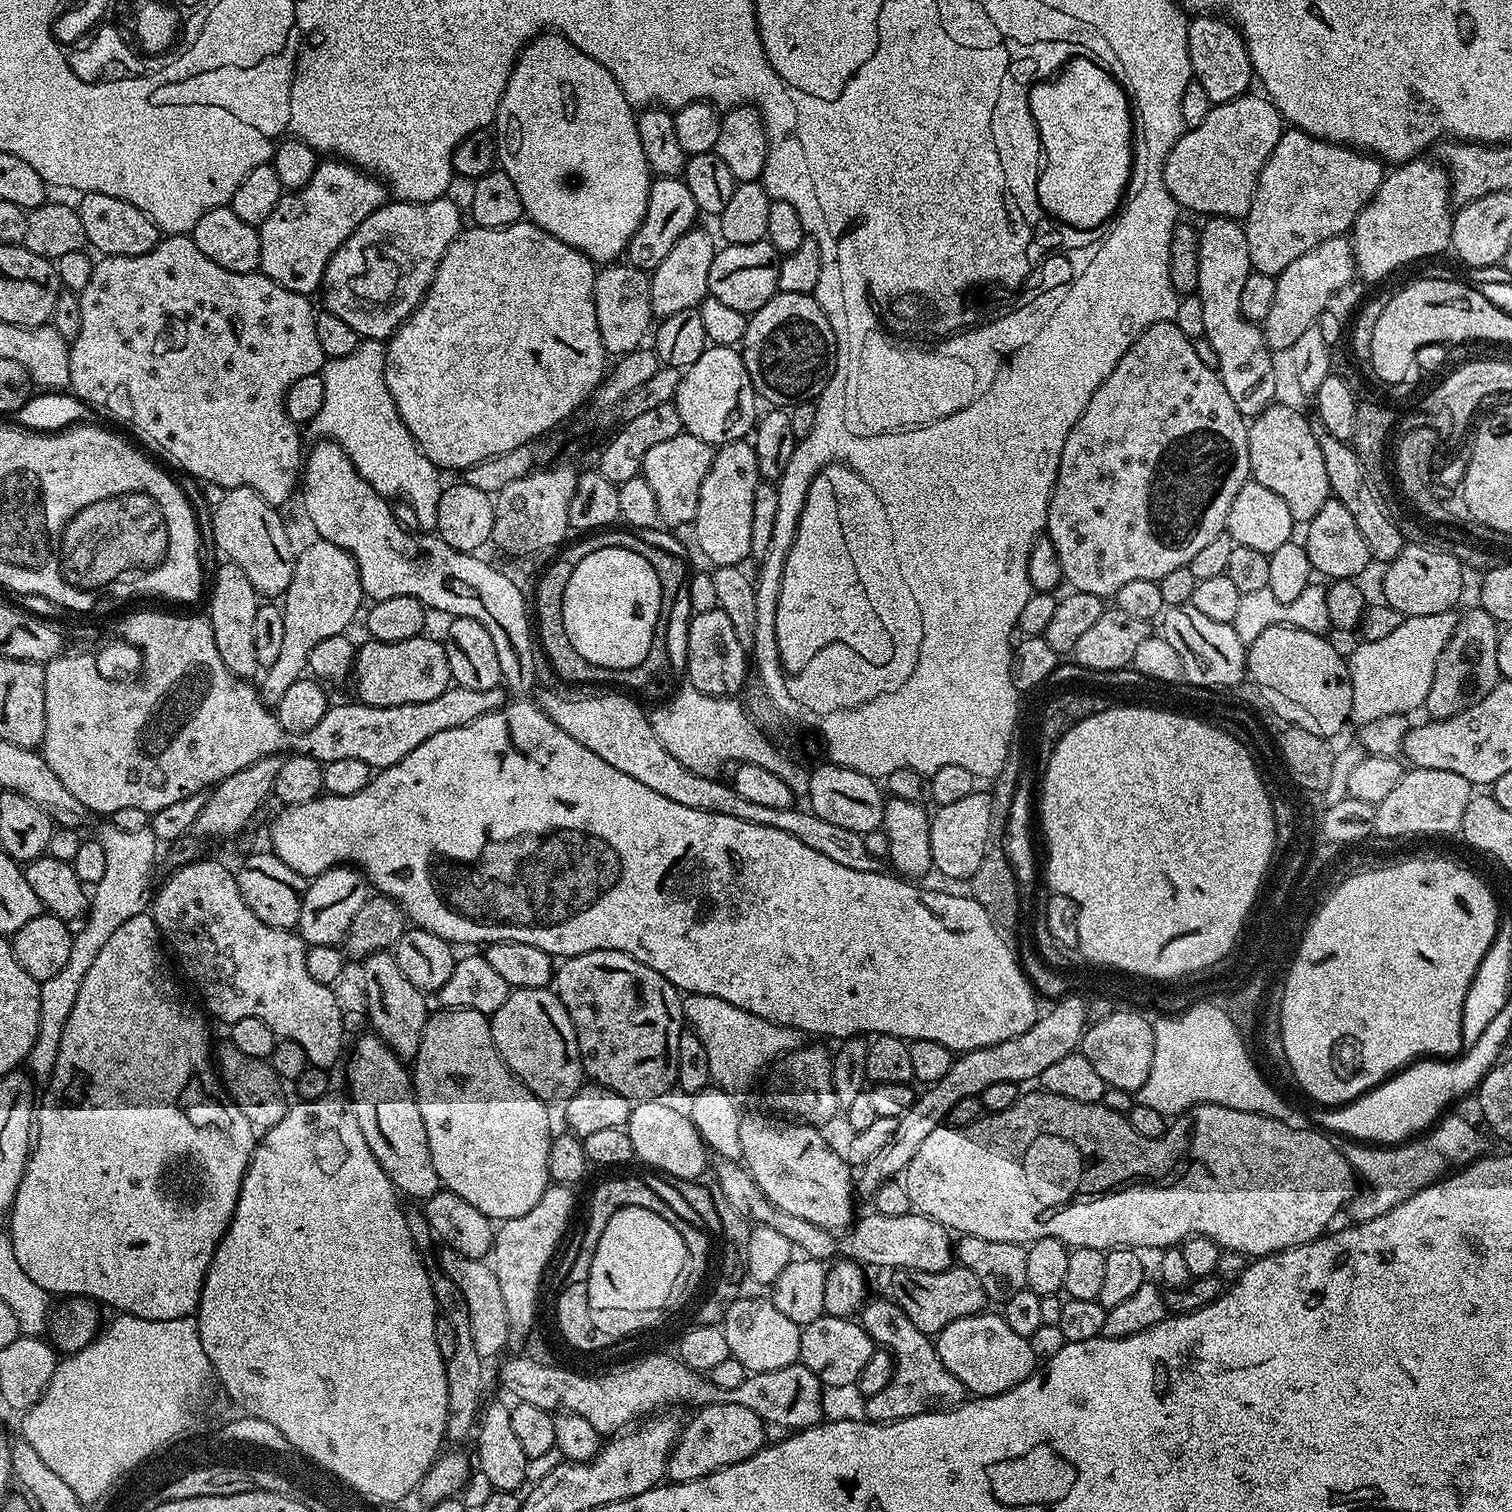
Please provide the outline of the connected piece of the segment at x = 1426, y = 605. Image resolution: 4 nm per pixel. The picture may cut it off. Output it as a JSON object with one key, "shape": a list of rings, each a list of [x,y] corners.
{"shape":[[[1405,543],[1404,549],[1394,559],[1387,561],[1382,600],[1405,618],[1453,611],[1464,592],[1466,568],[1461,559],[1455,551],[1439,552],[1432,547],[1428,544]]]}

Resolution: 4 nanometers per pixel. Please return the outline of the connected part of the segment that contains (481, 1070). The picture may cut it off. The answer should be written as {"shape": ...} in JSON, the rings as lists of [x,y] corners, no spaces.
{"shape":[[[444,1008],[439,1011],[433,1011],[429,1015],[422,1034],[422,1042],[414,1057],[416,1069],[413,1067],[410,1072],[418,1110],[422,1114],[422,1122],[426,1126],[426,1138],[430,1142],[430,1158],[434,1158],[434,1170],[438,1170],[438,1178],[447,1191],[458,1194],[458,1198],[466,1198],[466,1202],[470,1202],[470,1206],[482,1210],[482,1214],[489,1216],[493,1222],[522,1218],[522,1214],[529,1212],[538,1203],[538,1198],[542,1198],[542,1194],[547,1190],[550,1183],[548,1178],[548,1151],[554,1139],[554,1131],[552,1132],[552,1124],[548,1121],[549,1105],[534,1096],[532,1091],[525,1084],[520,1083],[513,1076],[511,1070],[504,1065],[504,1059],[498,1054],[492,1041],[492,1025],[485,1013],[478,1010],[466,1010],[465,1008]]]}

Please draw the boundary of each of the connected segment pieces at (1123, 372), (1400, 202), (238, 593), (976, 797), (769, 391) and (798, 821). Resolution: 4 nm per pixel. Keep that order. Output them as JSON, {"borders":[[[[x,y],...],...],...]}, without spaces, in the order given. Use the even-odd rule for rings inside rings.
{"borders":[[[[1173,321],[1158,322],[1147,328],[1133,342],[1130,350],[1122,354],[1118,366],[1110,370],[1098,390],[1094,390],[1094,398],[1090,398],[1086,410],[1082,410],[1082,418],[1074,422],[1074,430],[1070,430],[1066,446],[1062,446],[1062,458],[1058,462],[1046,529],[1047,539],[1052,541],[1058,554],[1058,562],[1062,566],[1062,574],[1069,589],[1101,598],[1112,598],[1118,590],[1122,590],[1122,586],[1126,586],[1126,582],[1135,582],[1138,578],[1163,581],[1164,576],[1171,572],[1176,572],[1179,568],[1181,571],[1190,562],[1190,558],[1198,554],[1198,550],[1203,550],[1213,538],[1218,538],[1218,534],[1225,531],[1230,505],[1234,503],[1238,490],[1242,490],[1242,486],[1250,479],[1249,421],[1238,410],[1238,406],[1234,406],[1224,381],[1220,379],[1219,371],[1202,363],[1202,358],[1198,358],[1192,343],[1193,340],[1182,334],[1182,330],[1178,330]]],[[[1424,159],[1393,167],[1378,186],[1372,201],[1364,205],[1352,223],[1352,253],[1361,281],[1384,280],[1391,272],[1423,256],[1436,256],[1451,245],[1454,205],[1448,173],[1435,159]]],[[[221,563],[216,577],[211,577],[212,597],[208,600],[206,615],[214,630],[214,646],[218,646],[218,654],[222,662],[226,662],[226,670],[241,678],[252,678],[257,675],[260,663],[254,651],[254,614],[258,607],[258,593],[250,586],[250,578],[236,564]]],[[[977,790],[966,794],[950,806],[939,806],[931,813],[928,833],[932,866],[955,879],[971,881],[972,875],[982,866],[982,858],[992,835],[991,798],[987,791]]],[[[777,291],[766,306],[749,315],[742,355],[750,382],[754,382],[761,401],[769,400],[767,403],[772,406],[812,402],[822,394],[834,374],[834,330],[812,294]]],[[[604,690],[601,696],[580,696],[571,700],[568,696],[559,696],[556,692],[544,692],[538,696],[538,703],[544,713],[574,742],[582,742],[586,750],[598,754],[602,762],[610,762],[614,770],[622,770],[622,774],[630,774],[630,778],[638,778],[642,786],[650,786],[650,790],[658,790],[670,802],[679,802],[682,806],[690,806],[690,810],[706,810],[710,814],[726,814],[726,818],[742,818],[742,822],[754,822],[754,826],[774,826],[774,830],[782,830],[785,834],[798,838],[798,842],[810,846],[810,850],[818,850],[838,866],[846,866],[850,870],[863,872],[881,871],[882,861],[866,850],[864,837],[854,830],[846,830],[843,826],[826,822],[826,818],[818,818],[810,810],[799,806],[775,808],[762,806],[742,798],[731,783],[714,776],[694,774],[674,754],[662,746],[658,734],[652,728],[647,711],[643,712],[635,704],[631,695],[620,690]]]]}

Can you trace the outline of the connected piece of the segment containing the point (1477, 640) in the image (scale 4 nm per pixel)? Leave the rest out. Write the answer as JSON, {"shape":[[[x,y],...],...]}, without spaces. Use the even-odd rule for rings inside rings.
{"shape":[[[1473,606],[1465,616],[1461,615],[1457,619],[1454,634],[1445,642],[1440,657],[1436,659],[1428,697],[1423,703],[1431,719],[1445,720],[1465,712],[1470,706],[1482,702],[1482,698],[1486,698],[1486,694],[1490,694],[1490,690],[1501,683],[1502,677],[1498,670],[1500,633],[1498,621],[1479,606]]]}

